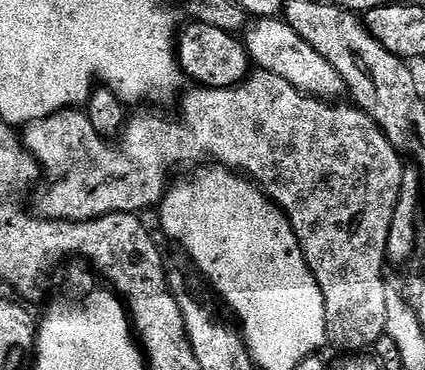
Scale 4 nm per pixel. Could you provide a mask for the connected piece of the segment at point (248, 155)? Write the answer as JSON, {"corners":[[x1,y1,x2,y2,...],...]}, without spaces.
{"corners":[[257,70,256,72,250,73,248,78,243,79,237,86,228,86,227,88,215,88,214,90,208,88,193,88,193,91,190,92,189,95,186,93,184,95,185,98,185,122,180,122,177,118,164,118,161,114,156,114,156,109,153,108,145,108,142,114,137,114,128,119,125,124,125,129,123,133,120,135,121,138,121,146,101,146,102,139,97,137,93,133,93,125,91,124,91,120,89,119,88,113,82,112,77,108,66,108,64,110,60,110,58,114,53,114,50,118,44,118,43,120,39,120,38,122,30,122,28,125,24,127,23,130,23,142,26,147,38,159,41,159,49,162,50,166,53,168,53,178,57,181,57,190,47,190,41,196,41,206,46,215,62,219,67,222,86,222,87,220,91,220,92,218,98,218,99,216,103,216,104,214,136,214,138,212,146,212,145,210,149,210,152,208,160,207,161,199,165,197,165,191,167,187,170,185,171,179,169,179,169,173,172,172,176,166,181,166,184,162,197,162,193,164,205,164,212,160,217,164,224,164,229,167,231,170,235,170,240,172,242,175,248,176,252,181,256,182,258,186,262,187,266,194,269,195,272,201,276,202,278,206,282,208,287,208,287,213,293,223,293,229,297,232,297,238,301,241,301,247,303,248,303,256,307,260,307,264,311,268,313,275,315,276,317,283,319,284,319,288,323,292,323,300,325,301,325,319,327,320,327,332,326,332,326,341,330,344,330,347,335,347,343,352,343,354,355,354,358,352,366,351,371,347,374,347,376,341,379,337,385,334,386,330,386,322,387,322,387,313,386,313,386,297,384,292,384,286,387,281,387,275,385,275,385,266,387,267,387,259,386,254,388,252,388,232,391,231,391,222,395,217,396,205,399,204,400,200,400,188,403,184,403,180,405,179,405,166,403,165,402,155,399,154,391,144,391,141,387,138,384,132,381,131,380,127,377,126,376,121,371,118,371,116,364,113,364,111,358,109,356,105,348,104,349,106,337,106,341,104,334,104,329,100,322,100,319,98,315,98,312,96,307,96,302,90,295,89,291,84,287,84,287,80,283,80,279,76,275,76,271,72,267,72,266,70]]}

